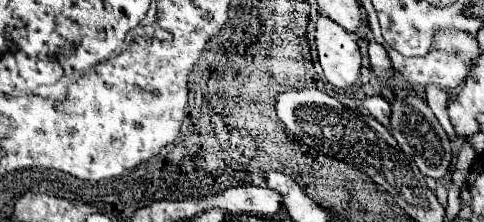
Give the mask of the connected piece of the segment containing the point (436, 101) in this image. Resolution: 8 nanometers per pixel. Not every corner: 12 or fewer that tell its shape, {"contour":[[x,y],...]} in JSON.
{"contour":[[437,87],[425,91],[427,103],[449,139],[457,143],[447,115],[447,93]]}

